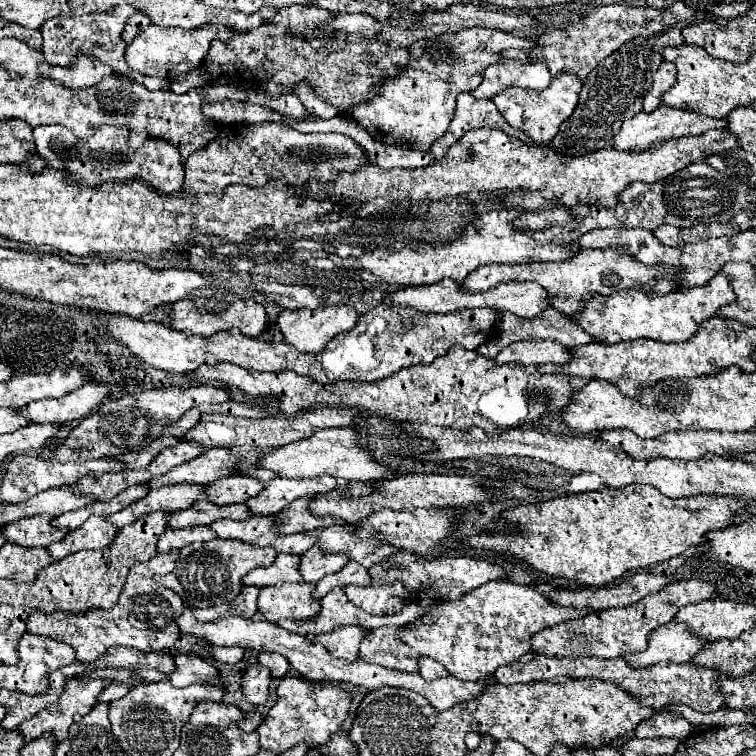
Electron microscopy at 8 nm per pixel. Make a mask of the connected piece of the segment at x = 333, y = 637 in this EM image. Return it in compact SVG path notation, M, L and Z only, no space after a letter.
M348 625L348 627L336 627L330 633L322 633L314 637L314 641L322 643L332 657L346 659L346 661L356 661L358 659L358 645L364 639L366 629L358 625Z

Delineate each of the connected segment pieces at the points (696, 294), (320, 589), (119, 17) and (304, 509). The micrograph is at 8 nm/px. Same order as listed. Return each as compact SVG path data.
M716 273L706 285L692 287L688 291L676 291L664 297L650 297L640 291L620 291L610 297L596 297L586 303L586 309L580 315L570 315L582 323L586 333L592 333L596 341L614 343L614 341L632 341L638 337L662 341L662 343L678 343L690 339L698 325L716 315L716 311L724 305L736 301L736 293L730 285L730 277L724 273Z
M350 561L338 573L326 575L326 579L318 581L318 587L316 587L314 595L318 595L318 599L322 599L334 587L344 587L344 585L370 585L370 573L368 573L368 569L364 569L356 561Z
M118 7L118 11L110 11L110 15L82 15L82 17L58 17L50 19L42 25L40 33L44 37L44 47L42 53L48 63L60 65L60 67L70 67L78 55L88 55L92 59L100 59L104 65L112 67L116 73L123 77L129 77L137 83L144 85L150 91L168 90L170 81L158 76L142 75L132 71L128 63L124 61L124 51L126 45L122 43L122 27L126 25L126 19L134 15L136 11L130 11L130 7Z
M304 495L298 497L290 509L282 511L278 515L278 531L290 531L290 533L302 533L302 531L316 531L330 525L342 525L342 519L334 519L330 515L318 517L310 511L310 503L316 495Z

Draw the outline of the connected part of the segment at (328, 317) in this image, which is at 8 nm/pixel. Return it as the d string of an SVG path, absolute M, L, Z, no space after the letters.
M322 303L318 307L318 311L294 309L294 311L288 311L288 313L280 313L278 323L280 323L280 329L282 329L282 335L284 335L286 343L290 343L292 347L296 347L298 351L304 351L304 353L318 353L326 347L326 343L334 335L350 331L358 323L358 317L360 317L360 313L346 303L340 303L340 305Z

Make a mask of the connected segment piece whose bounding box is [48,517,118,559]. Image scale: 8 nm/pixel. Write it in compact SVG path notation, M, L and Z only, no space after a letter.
M90 517L82 527L70 531L62 541L48 547L54 559L64 559L80 549L104 549L108 547L118 529L106 521L106 517Z

